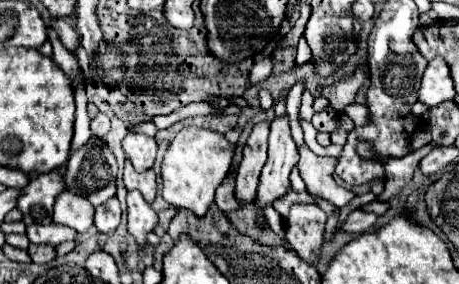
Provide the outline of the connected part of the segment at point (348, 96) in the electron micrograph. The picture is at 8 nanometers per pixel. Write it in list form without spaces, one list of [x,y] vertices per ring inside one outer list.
[[[357,71],[353,77],[343,79],[333,87],[325,87],[323,97],[327,97],[331,101],[331,107],[335,111],[341,111],[343,107],[347,107],[347,105],[351,105],[355,101],[355,93],[363,85],[363,81],[365,81],[365,73]]]

